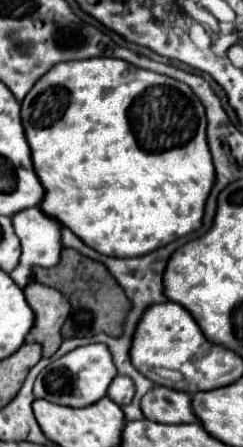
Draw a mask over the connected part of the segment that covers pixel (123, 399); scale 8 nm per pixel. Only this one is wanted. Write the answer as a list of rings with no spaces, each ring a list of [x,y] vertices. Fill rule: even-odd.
[[[118,375],[118,377],[112,381],[112,387],[108,389],[108,397],[110,397],[112,401],[116,401],[118,405],[122,405],[122,407],[132,403],[134,393],[136,393],[136,387],[134,387],[132,379],[122,377],[122,375]]]

